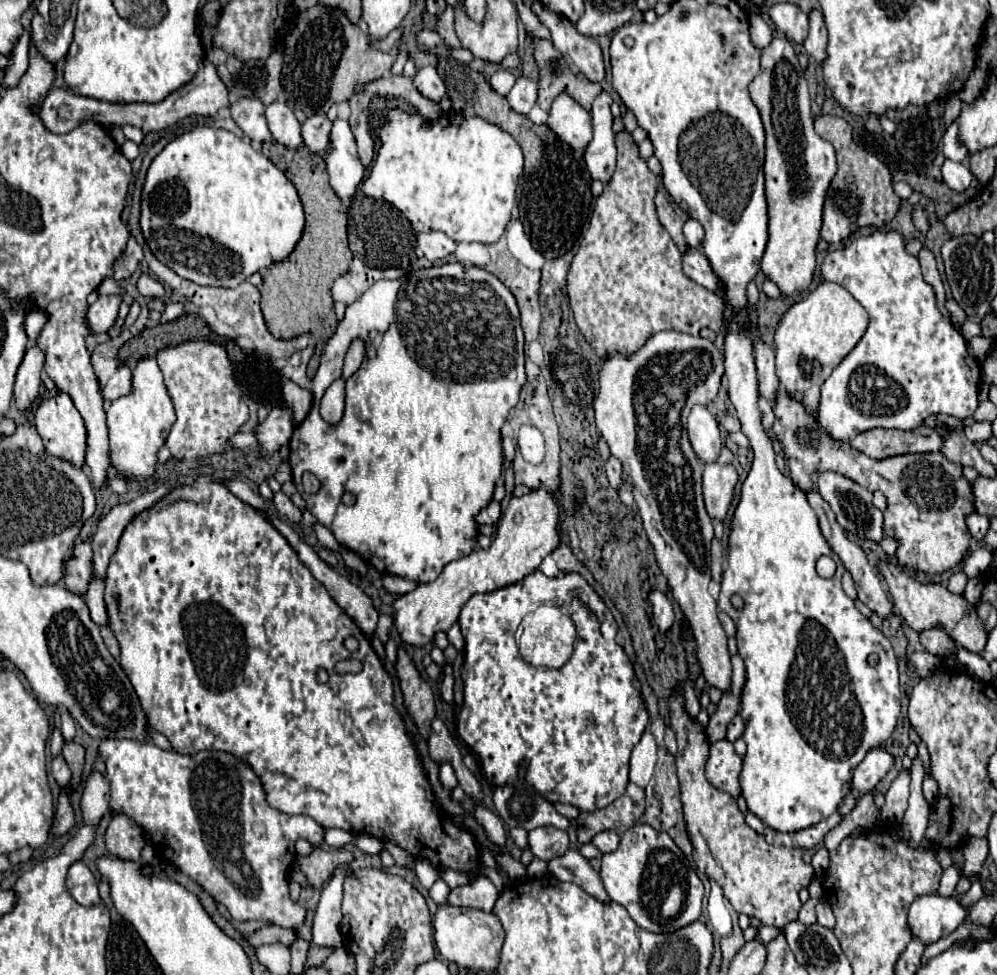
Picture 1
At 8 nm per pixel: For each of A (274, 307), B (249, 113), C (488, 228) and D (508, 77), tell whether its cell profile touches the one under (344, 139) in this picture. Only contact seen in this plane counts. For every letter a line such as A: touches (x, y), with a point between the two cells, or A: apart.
A: touches (330, 184)
B: apart
C: touches (363, 179)
D: apart

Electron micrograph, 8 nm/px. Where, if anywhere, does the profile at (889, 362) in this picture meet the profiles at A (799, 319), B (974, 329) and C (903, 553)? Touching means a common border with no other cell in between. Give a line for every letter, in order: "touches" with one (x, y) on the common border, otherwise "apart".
A: touches (858, 340)
B: touches (962, 334)
C: touches (826, 433)

